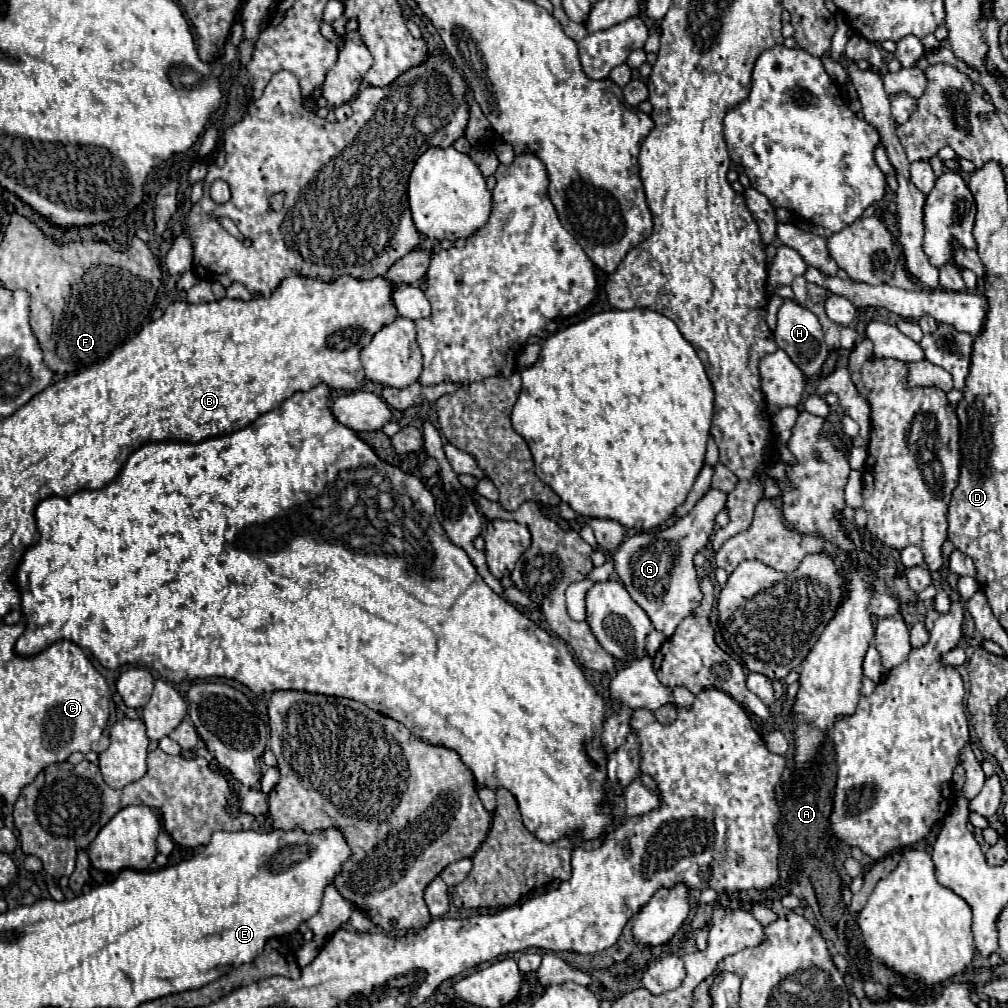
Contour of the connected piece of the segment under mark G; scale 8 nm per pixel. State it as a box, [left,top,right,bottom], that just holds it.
[613,489,727,637]

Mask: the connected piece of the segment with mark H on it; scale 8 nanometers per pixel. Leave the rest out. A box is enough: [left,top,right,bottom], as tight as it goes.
[775,299,827,381]

